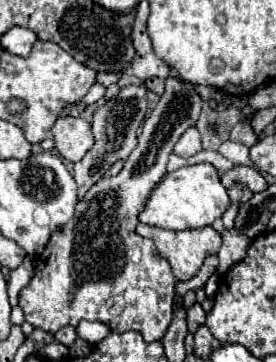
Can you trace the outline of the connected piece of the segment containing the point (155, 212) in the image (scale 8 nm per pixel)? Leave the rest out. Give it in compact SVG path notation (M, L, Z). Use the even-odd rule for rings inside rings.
M194 164L170 172L162 178L162 182L154 188L148 200L146 210L140 214L140 222L168 230L190 230L210 226L216 218L222 218L228 206L230 198L220 182L218 170L212 164Z

